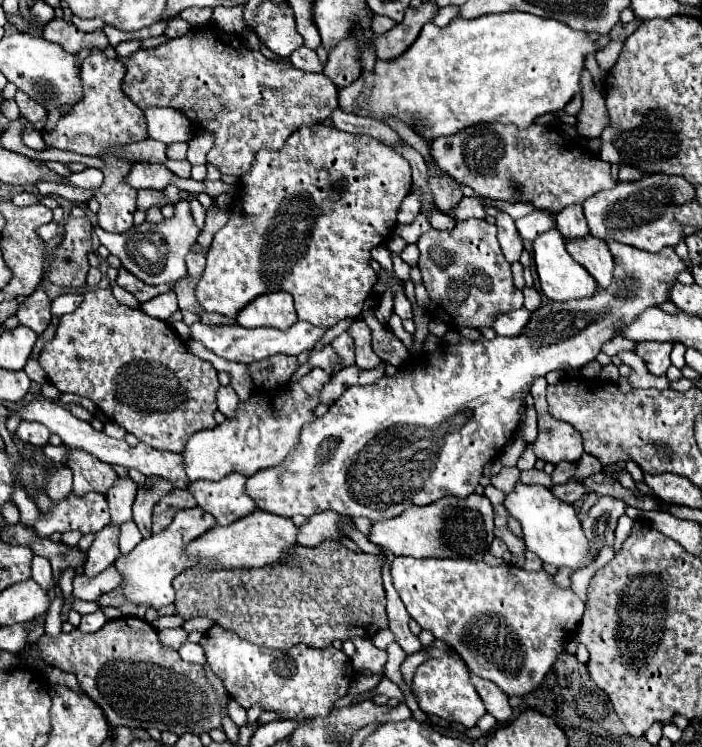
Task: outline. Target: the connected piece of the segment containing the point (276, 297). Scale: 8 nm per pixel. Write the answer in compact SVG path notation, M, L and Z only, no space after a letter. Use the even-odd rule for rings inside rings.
M270 292L252 300L250 306L240 310L236 322L244 328L278 328L288 330L298 322L294 300L288 292Z

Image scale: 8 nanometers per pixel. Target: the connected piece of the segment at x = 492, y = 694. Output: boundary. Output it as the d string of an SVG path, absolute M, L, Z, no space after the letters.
M472 674L472 684L476 688L476 692L480 694L488 714L492 714L498 722L508 722L512 716L512 708L508 704L508 696L490 680L478 678Z

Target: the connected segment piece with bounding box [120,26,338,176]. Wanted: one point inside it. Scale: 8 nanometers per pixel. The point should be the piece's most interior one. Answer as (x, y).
(248, 102)

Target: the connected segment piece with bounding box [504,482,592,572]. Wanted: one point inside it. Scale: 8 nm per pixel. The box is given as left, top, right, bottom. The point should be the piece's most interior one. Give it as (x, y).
(552, 529)

